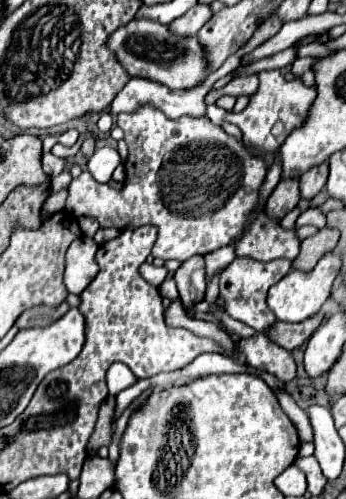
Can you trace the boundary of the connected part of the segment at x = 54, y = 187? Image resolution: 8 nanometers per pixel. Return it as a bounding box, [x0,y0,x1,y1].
[51,169,71,193]

